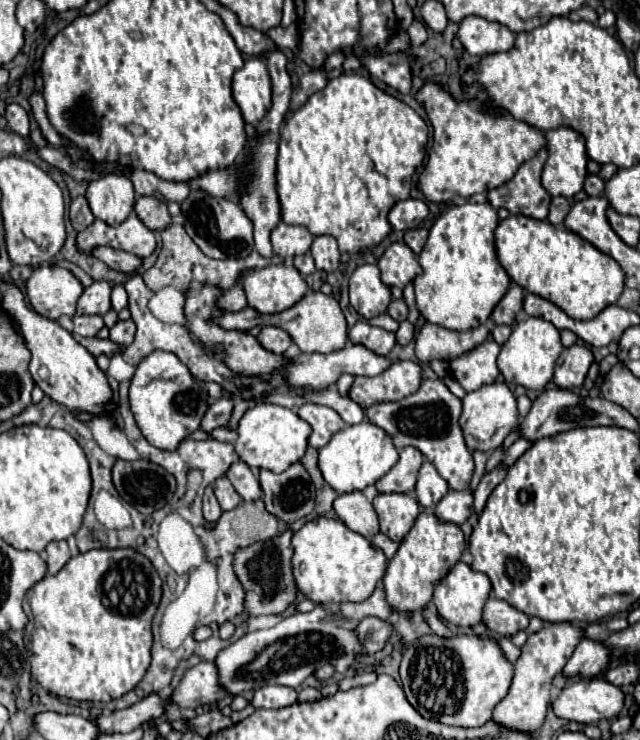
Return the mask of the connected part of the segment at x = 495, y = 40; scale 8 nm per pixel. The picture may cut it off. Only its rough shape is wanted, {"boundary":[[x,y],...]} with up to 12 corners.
{"boundary":[[482,17],[462,19],[456,37],[470,55],[510,51],[516,35]]}

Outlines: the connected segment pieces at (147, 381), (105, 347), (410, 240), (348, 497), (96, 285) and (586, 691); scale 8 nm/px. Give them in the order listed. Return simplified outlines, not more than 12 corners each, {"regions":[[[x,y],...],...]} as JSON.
{"regions":[[[174,353],[136,367],[130,405],[142,435],[176,451],[210,407]],[[84,337],[82,343],[94,357],[120,353],[110,339]],[[410,229],[404,243],[420,255],[426,245],[426,229]],[[360,491],[340,495],[334,509],[352,531],[380,533],[376,511]],[[94,281],[78,299],[78,315],[110,311],[110,283]],[[602,677],[568,683],[552,703],[576,723],[614,719],[622,689]]]}

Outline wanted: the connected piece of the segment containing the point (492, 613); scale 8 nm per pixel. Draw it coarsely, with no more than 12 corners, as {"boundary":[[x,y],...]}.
{"boundary":[[490,597],[484,607],[488,629],[504,637],[526,629],[530,617]]}

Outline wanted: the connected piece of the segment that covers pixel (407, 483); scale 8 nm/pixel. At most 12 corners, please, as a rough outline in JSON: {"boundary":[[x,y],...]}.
{"boundary":[[404,447],[376,483],[380,493],[410,493],[424,455]]}

